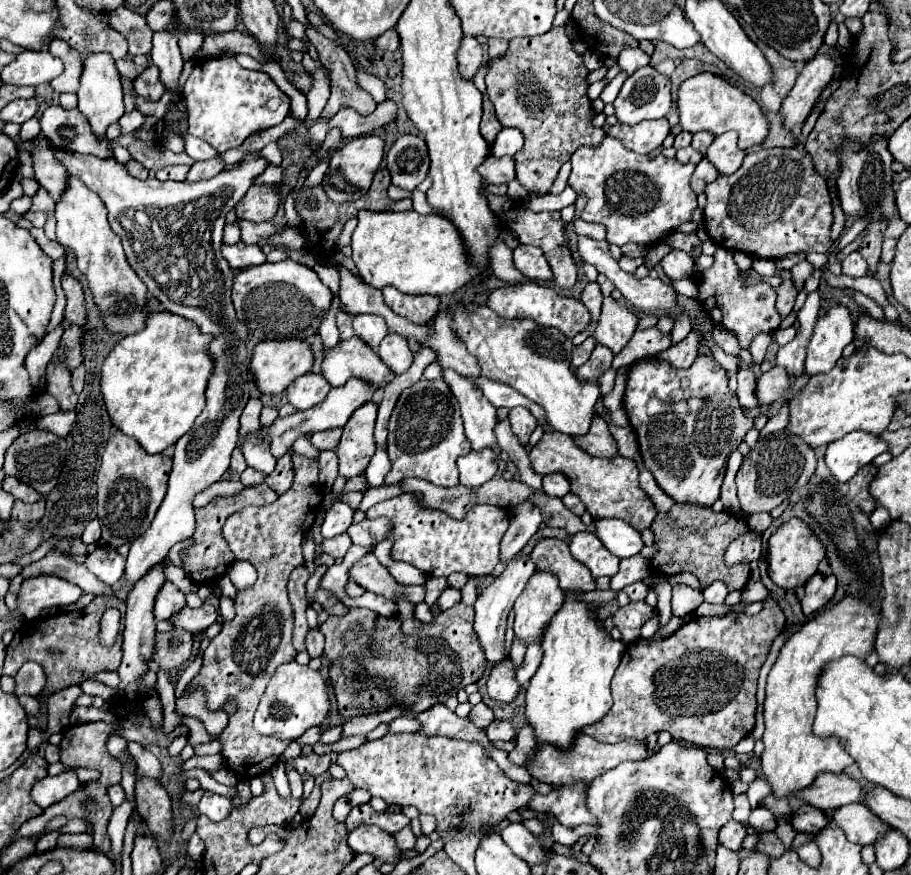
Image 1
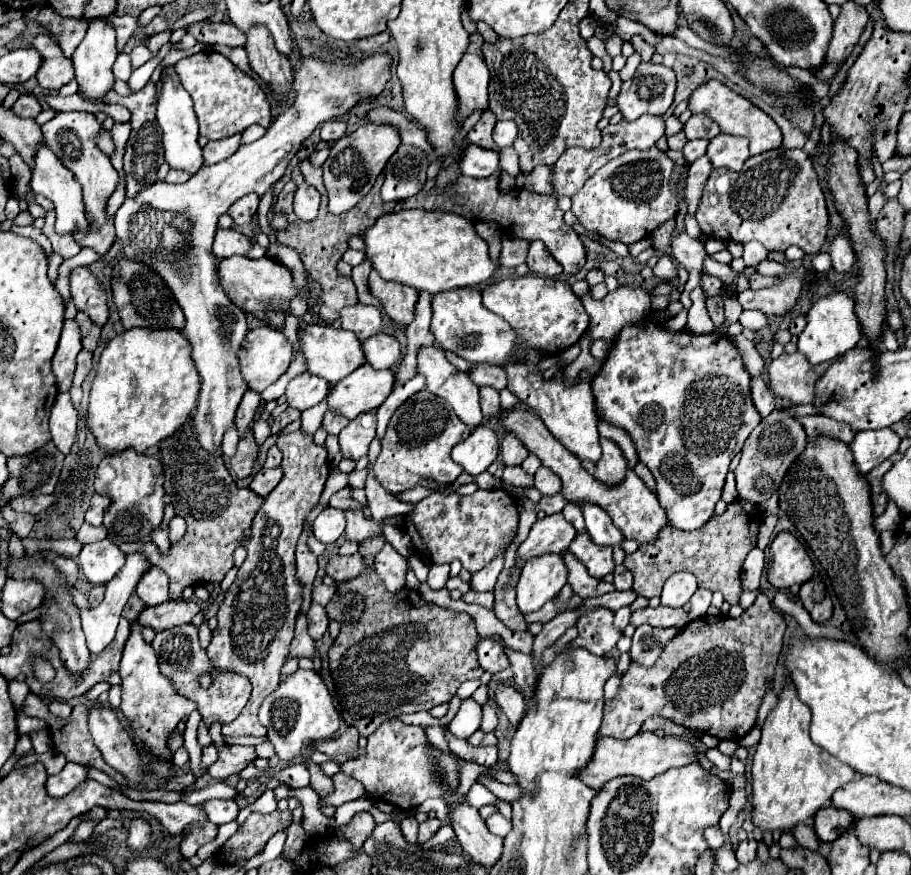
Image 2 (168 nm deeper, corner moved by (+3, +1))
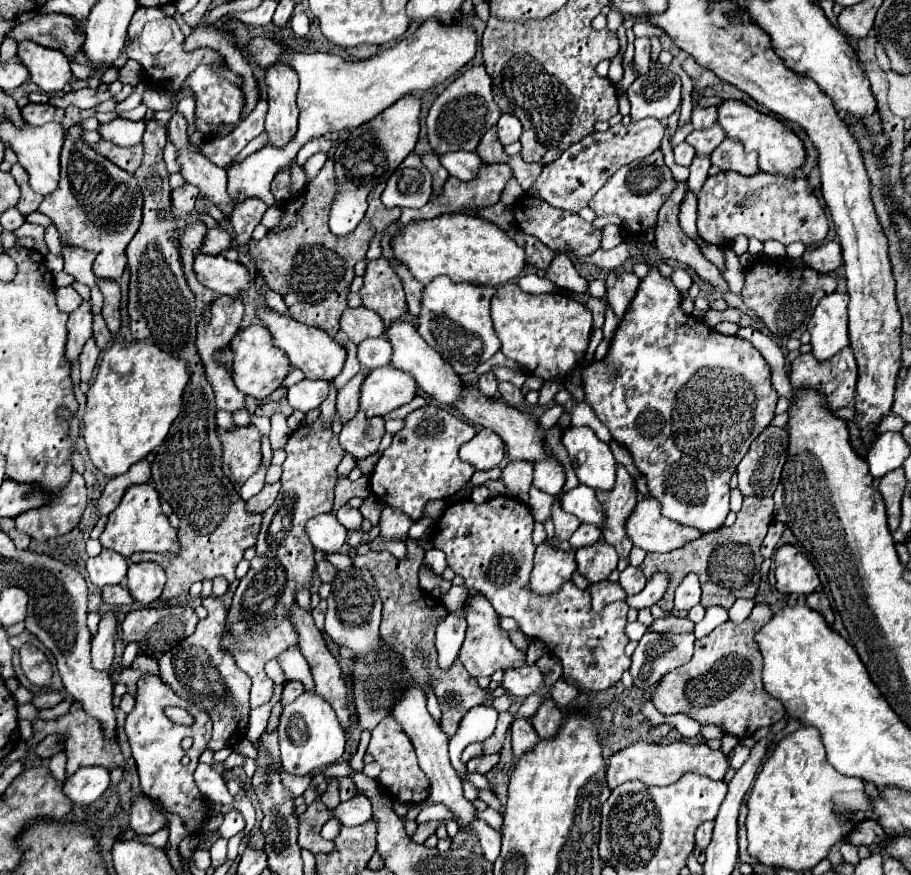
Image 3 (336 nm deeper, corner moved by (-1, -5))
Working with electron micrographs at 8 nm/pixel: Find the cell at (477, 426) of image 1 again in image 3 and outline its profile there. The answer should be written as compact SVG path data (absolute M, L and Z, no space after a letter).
M409 320L393 322L387 330L387 338L393 346L391 364L403 372L409 372L425 394L429 394L433 400L437 400L439 404L449 406L449 408L453 408L453 404L459 402L459 398L463 398L461 392L465 390L465 386L463 386L461 376L453 370L453 366L449 366L449 362L445 362L431 346L425 344L425 340L417 334L417 328Z

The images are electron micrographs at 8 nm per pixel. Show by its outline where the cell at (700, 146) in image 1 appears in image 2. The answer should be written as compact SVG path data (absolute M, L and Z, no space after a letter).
M693 114L687 122L685 122L685 134L689 140L695 138L715 138L719 134L719 126L705 114Z

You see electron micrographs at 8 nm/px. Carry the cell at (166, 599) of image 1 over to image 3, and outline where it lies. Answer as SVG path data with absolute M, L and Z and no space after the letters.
M139 562L129 564L127 572L127 590L133 600L141 606L149 606L163 594L165 588L165 570L155 562Z

